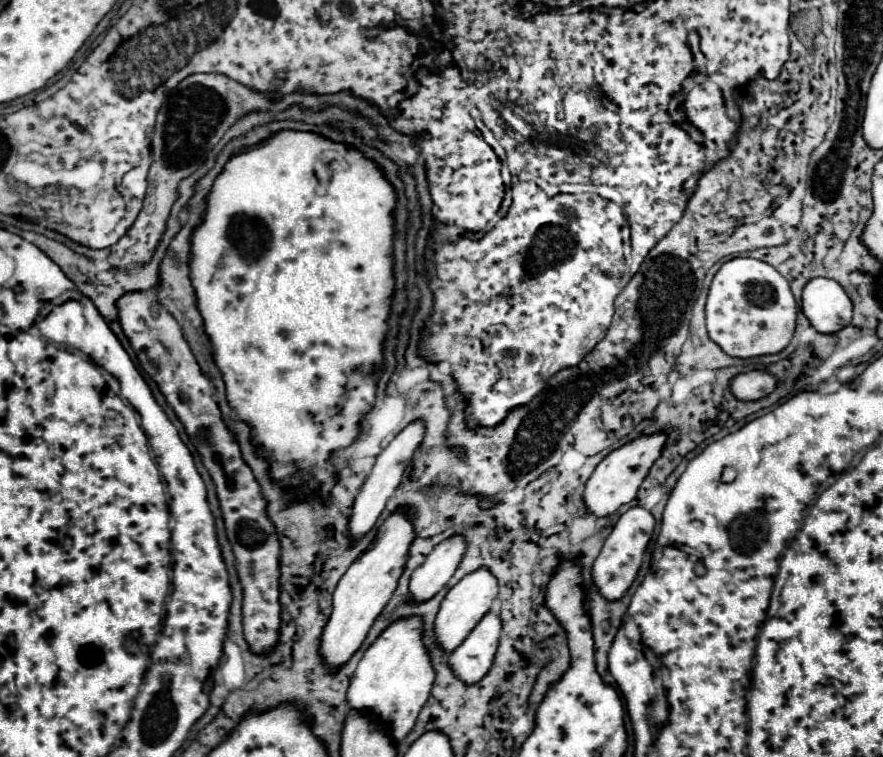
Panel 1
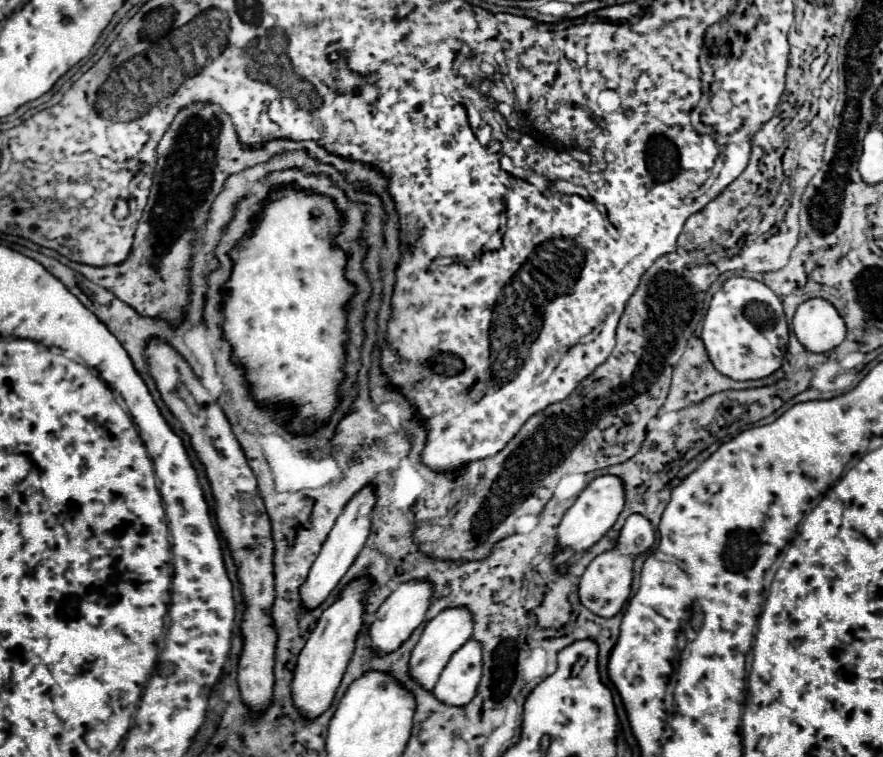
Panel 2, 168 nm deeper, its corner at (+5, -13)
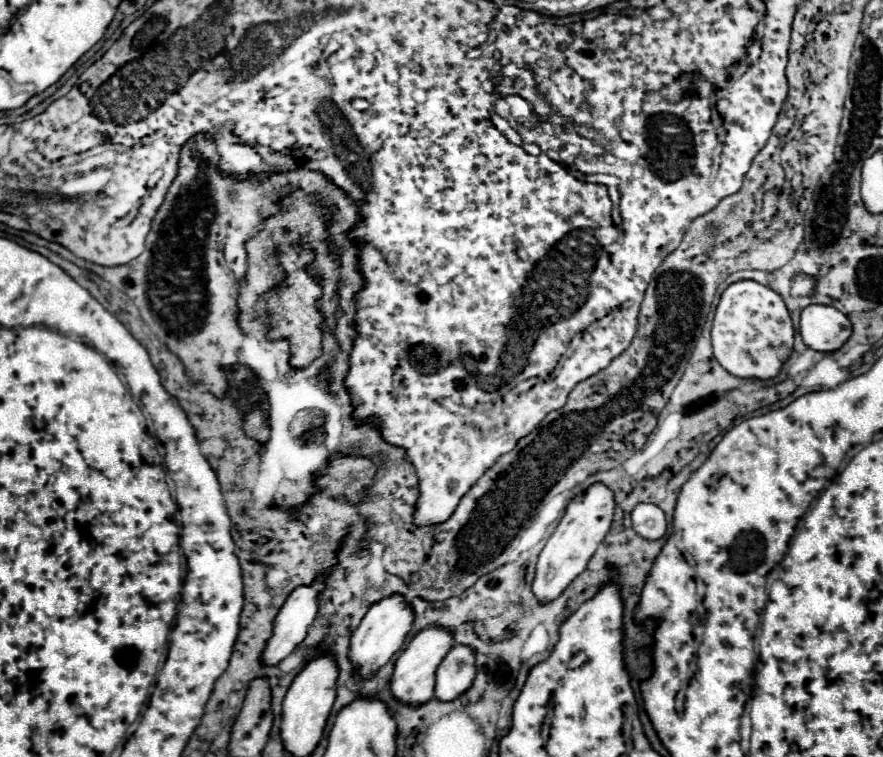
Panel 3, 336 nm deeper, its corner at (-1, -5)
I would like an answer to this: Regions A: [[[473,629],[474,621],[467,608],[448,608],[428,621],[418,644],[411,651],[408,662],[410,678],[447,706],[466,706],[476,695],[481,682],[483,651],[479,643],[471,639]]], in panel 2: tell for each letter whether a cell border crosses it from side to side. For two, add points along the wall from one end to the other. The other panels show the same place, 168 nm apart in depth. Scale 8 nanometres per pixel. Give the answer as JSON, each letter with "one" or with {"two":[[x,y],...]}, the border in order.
{"A":{"two":[[471,639],[468,639],[449,658],[439,673],[432,691]]}}

